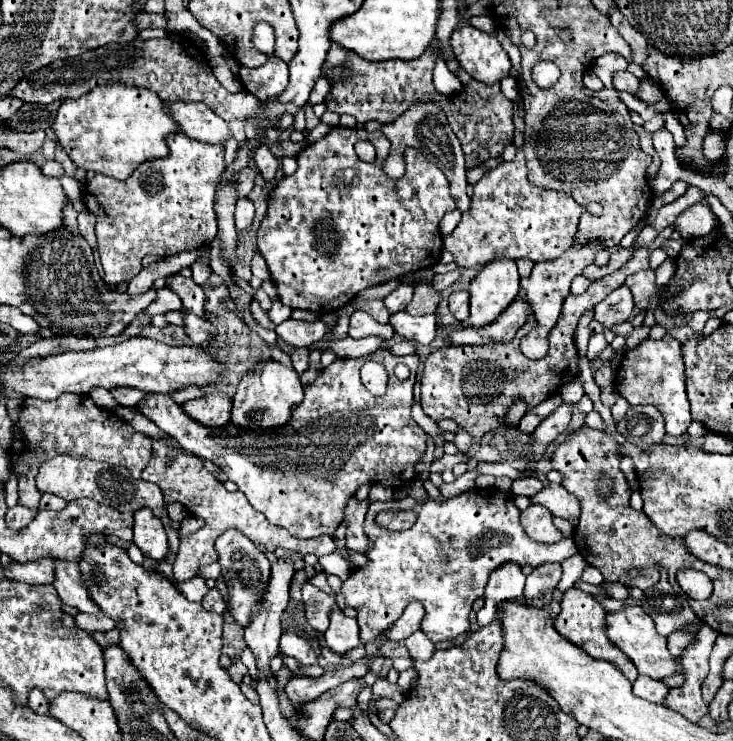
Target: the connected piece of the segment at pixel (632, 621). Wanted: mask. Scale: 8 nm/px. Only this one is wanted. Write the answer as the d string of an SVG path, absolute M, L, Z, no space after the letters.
M628 604L624 610L608 612L604 624L606 624L608 638L634 662L634 666L638 668L640 674L646 674L654 680L662 680L662 678L676 672L678 662L670 656L668 646L666 646L666 638L656 632L656 628L652 624L652 618L640 606Z

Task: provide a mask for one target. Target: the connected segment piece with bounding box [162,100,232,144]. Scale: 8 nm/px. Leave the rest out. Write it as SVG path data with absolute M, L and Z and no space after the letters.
M178 100L178 102L162 102L162 104L164 110L180 126L180 130L194 140L208 142L208 144L224 144L232 134L226 122L200 102L196 104L196 102Z

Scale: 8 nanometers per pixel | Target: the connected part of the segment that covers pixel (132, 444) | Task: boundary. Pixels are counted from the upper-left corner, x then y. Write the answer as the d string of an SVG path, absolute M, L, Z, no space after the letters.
M64 394L56 400L24 400L20 408L20 418L14 424L14 442L10 446L12 472L18 478L20 504L34 510L40 502L40 492L34 486L36 468L58 454L68 454L74 458L86 456L90 460L100 460L108 464L118 464L130 470L134 478L140 478L152 456L152 442L146 436L136 434L130 424L116 420L110 410L98 408L90 396Z

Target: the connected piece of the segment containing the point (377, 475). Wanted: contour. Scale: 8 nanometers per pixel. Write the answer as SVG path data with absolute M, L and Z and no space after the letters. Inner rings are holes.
M380 348L370 356L362 356L356 360L336 358L318 374L314 384L304 388L304 402L294 408L290 424L262 434L236 428L232 422L224 428L204 428L196 424L190 416L186 416L182 406L166 394L148 394L144 400L140 400L138 410L146 418L150 418L158 428L168 432L168 436L176 438L184 450L220 466L228 480L232 480L238 486L238 490L248 498L248 502L258 512L262 512L272 524L286 528L294 538L318 538L324 534L334 534L334 530L342 522L344 504L348 502L348 498L354 496L358 486L382 484L390 488L404 488L412 482L412 478L416 478L414 464L426 452L428 440L424 430L412 420L410 414L414 404L412 388L418 364L420 358L416 354L400 358L394 356L388 348ZM366 360L382 362L382 366L388 370L388 392L382 398L372 396L360 382L360 368ZM400 362L410 368L410 378L404 382L394 376L394 368Z

